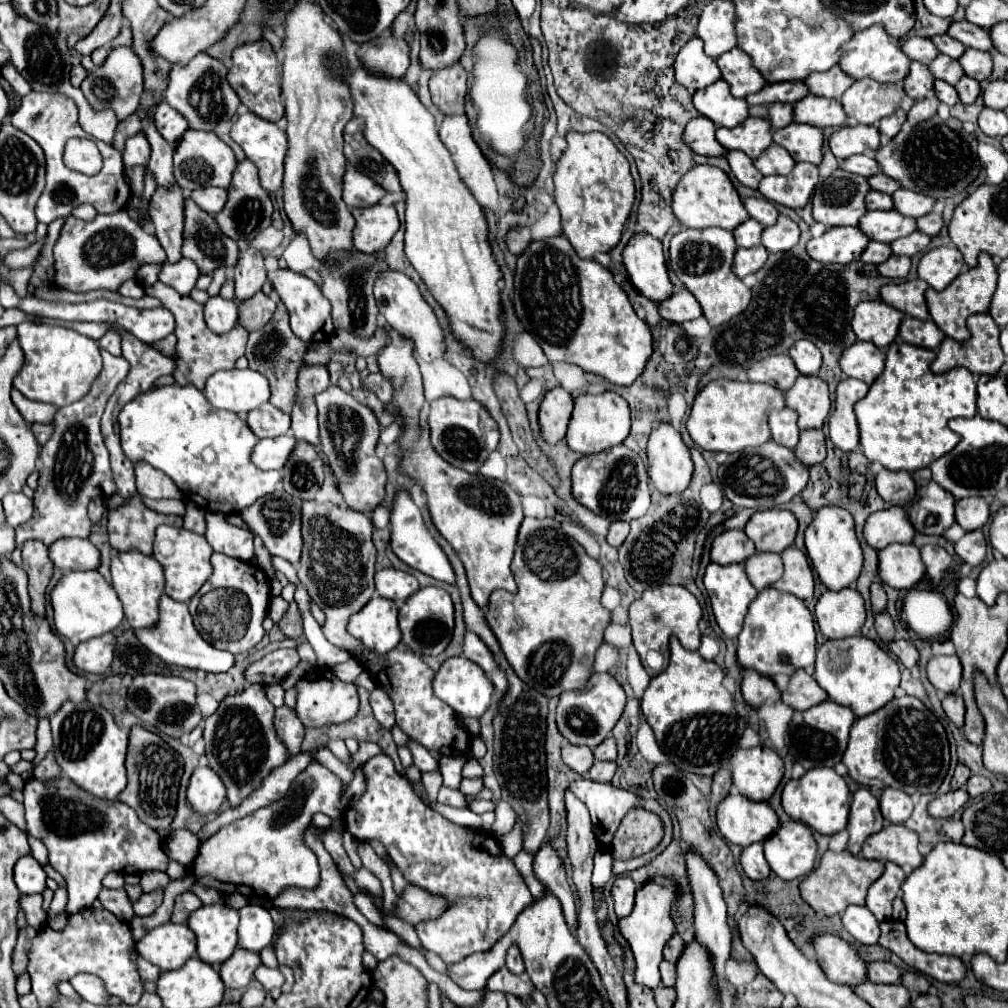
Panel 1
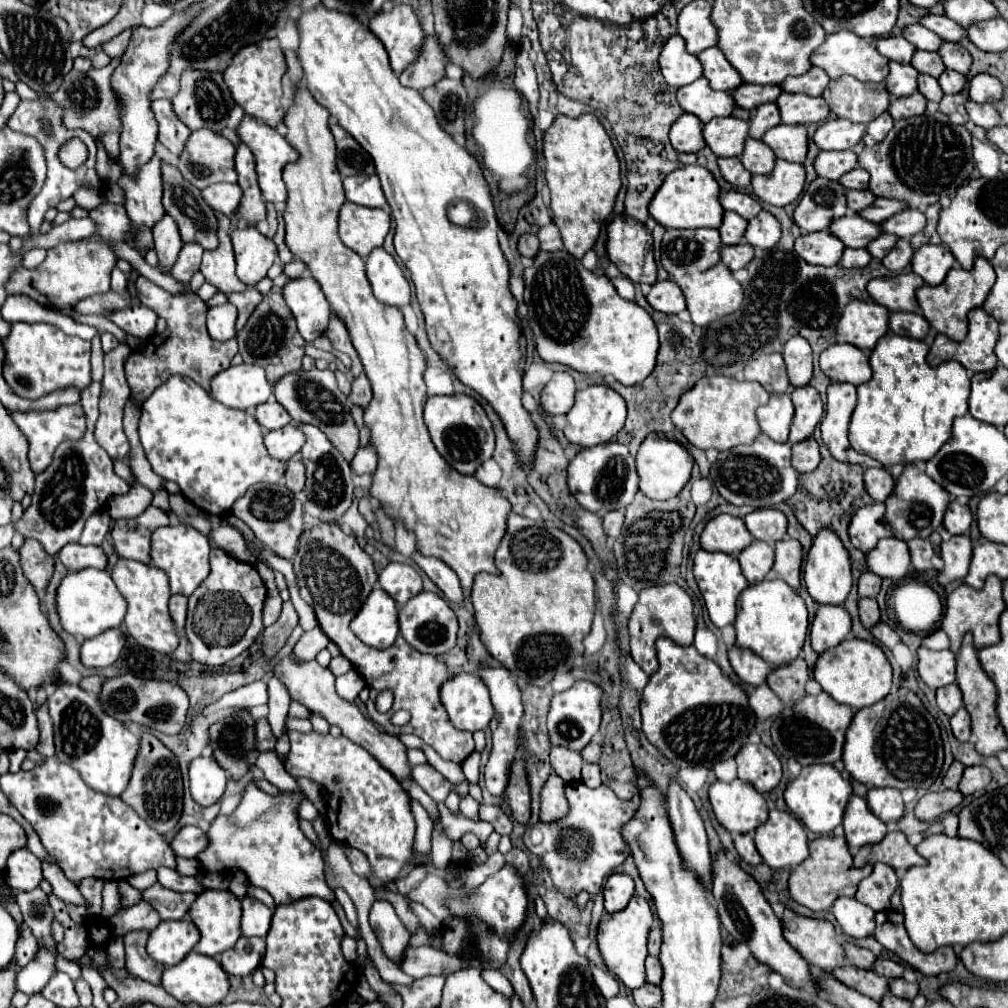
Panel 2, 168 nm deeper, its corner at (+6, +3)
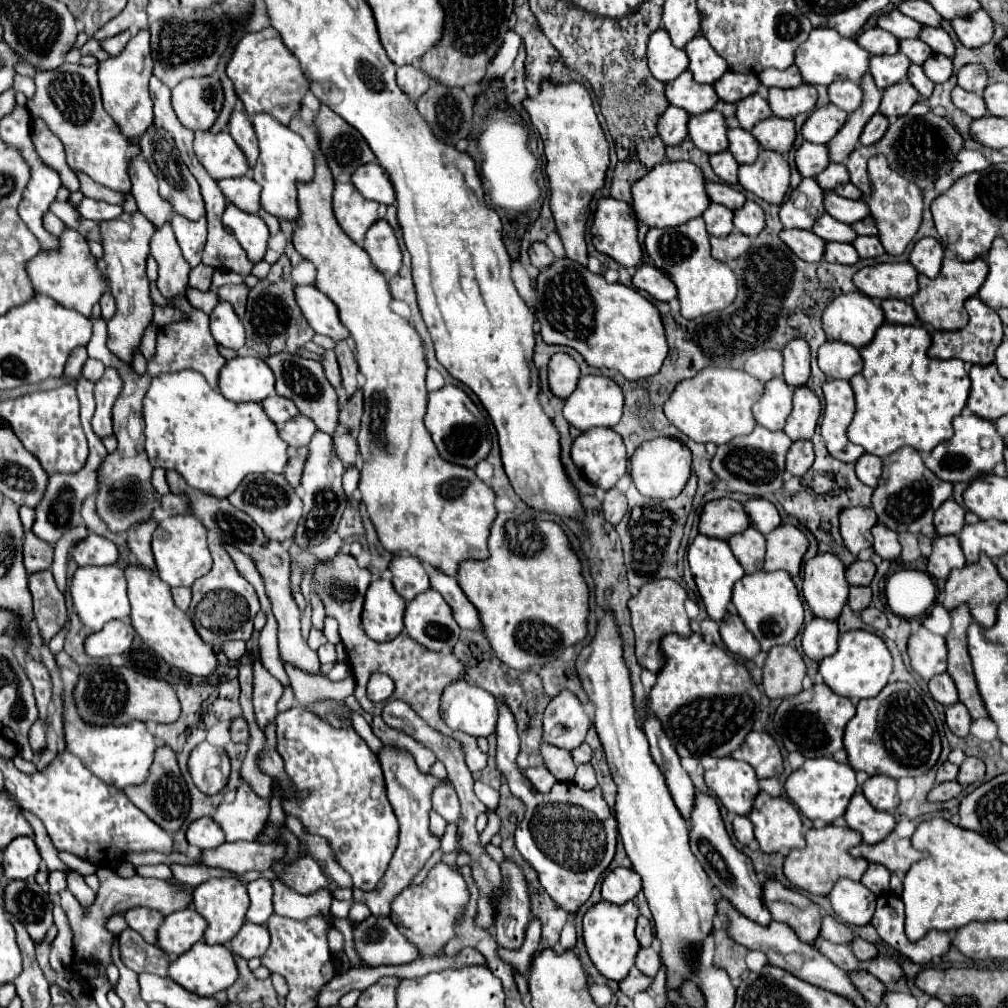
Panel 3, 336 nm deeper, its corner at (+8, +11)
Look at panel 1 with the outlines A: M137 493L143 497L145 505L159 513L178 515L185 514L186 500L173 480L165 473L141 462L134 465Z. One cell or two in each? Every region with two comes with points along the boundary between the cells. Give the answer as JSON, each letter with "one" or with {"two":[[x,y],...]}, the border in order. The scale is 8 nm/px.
{"A":{"two":[[142,496],[145,495],[157,500],[163,498],[183,500]]}}

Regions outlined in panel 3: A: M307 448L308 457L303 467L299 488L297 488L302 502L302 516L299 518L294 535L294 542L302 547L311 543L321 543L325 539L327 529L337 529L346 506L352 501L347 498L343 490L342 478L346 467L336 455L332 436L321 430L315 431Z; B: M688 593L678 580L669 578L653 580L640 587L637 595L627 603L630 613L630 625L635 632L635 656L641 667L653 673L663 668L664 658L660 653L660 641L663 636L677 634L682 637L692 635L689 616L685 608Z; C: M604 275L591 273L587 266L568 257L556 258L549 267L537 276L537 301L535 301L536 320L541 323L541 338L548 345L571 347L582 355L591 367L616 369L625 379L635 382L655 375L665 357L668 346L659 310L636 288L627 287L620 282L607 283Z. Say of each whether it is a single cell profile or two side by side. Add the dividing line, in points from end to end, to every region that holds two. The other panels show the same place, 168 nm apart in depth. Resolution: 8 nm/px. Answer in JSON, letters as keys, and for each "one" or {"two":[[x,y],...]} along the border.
{"A":"one","B":"one","C":"one"}

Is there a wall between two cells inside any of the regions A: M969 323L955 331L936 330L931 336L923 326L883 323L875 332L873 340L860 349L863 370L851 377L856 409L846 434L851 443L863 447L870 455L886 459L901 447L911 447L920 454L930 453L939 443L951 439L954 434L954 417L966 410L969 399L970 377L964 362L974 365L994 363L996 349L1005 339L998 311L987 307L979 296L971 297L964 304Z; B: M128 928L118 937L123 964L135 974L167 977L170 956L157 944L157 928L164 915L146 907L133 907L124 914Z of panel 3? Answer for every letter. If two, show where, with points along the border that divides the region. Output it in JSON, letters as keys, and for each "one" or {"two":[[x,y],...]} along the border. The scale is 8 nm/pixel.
{"A":{"two":[[930,336],[927,348],[927,353],[930,356],[938,358],[955,357],[964,361]]},"B":{"two":[[128,928],[133,928],[148,942],[155,945]]}}

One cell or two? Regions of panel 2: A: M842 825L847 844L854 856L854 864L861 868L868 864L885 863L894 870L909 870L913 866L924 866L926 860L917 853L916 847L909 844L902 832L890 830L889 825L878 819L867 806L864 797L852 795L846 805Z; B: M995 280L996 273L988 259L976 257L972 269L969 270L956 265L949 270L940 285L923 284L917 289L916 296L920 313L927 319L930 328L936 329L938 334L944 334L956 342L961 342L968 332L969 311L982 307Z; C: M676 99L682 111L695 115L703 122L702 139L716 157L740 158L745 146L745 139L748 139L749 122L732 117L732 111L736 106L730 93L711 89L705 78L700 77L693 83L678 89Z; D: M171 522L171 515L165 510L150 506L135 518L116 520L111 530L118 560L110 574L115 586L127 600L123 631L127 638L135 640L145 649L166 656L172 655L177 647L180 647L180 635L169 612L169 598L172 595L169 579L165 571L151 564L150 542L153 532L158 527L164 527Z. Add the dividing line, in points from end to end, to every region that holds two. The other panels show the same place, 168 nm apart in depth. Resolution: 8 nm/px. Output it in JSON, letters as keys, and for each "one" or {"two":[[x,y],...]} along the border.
{"A":{"two":[[889,829],[879,842],[863,845],[854,851]]},"B":"one","C":{"two":[[731,116],[720,116],[703,123]]},"D":{"two":[[118,558],[129,558],[141,563],[150,564]]}}

